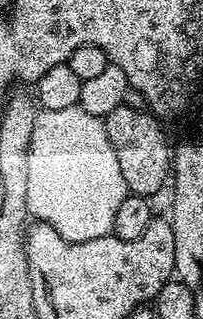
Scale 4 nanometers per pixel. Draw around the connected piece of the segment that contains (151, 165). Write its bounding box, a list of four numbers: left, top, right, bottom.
[103,104,171,199]

